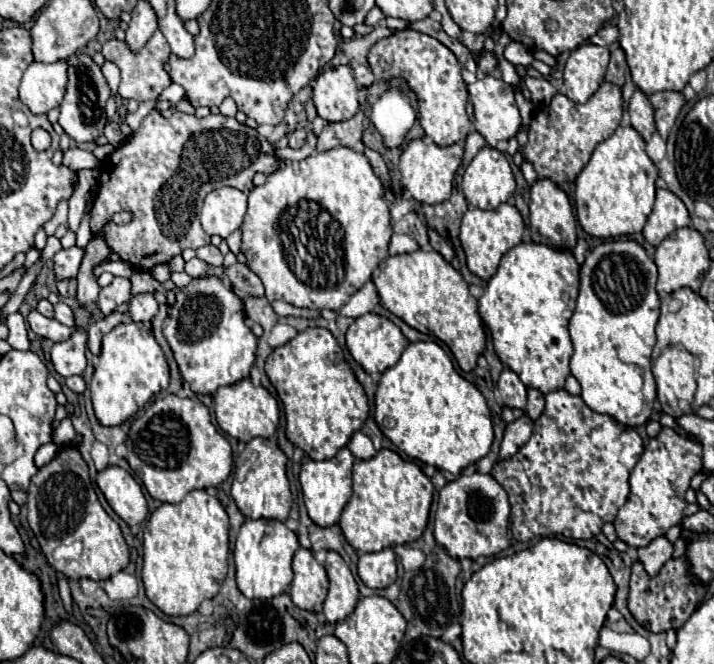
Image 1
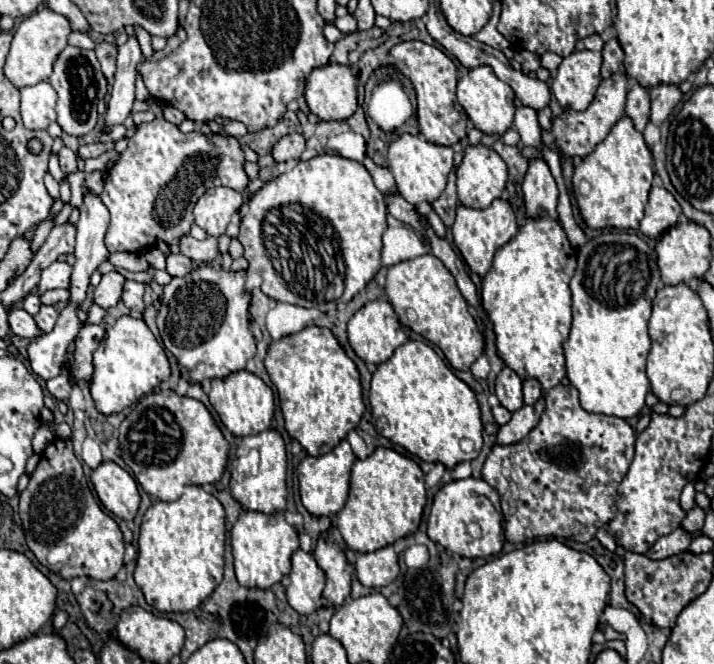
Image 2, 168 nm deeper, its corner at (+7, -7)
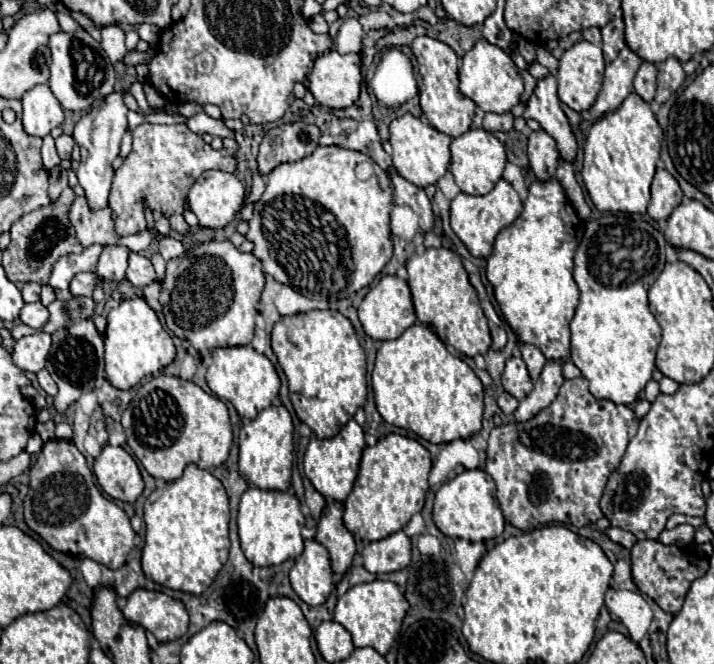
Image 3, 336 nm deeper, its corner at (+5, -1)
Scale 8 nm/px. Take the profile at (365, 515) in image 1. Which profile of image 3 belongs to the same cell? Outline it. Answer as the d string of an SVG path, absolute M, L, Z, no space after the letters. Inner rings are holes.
M388 434L374 446L366 446L356 484L350 496L344 500L346 528L366 542L374 542L402 530L424 506L430 468L430 452L418 440Z

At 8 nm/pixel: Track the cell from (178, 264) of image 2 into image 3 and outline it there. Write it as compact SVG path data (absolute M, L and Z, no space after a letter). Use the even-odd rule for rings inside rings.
M160 236L158 240L158 252L162 254L164 260L170 260L170 258L176 258L180 254L186 254L182 242L174 236Z

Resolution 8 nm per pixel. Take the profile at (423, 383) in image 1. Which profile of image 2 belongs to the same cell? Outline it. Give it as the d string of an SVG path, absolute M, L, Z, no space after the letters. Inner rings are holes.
M408 340L392 354L390 360L382 362L372 374L372 390L368 400L372 406L372 426L376 432L424 462L440 462L452 470L460 462L478 458L482 450L482 422L474 392L452 374L444 360L426 342Z

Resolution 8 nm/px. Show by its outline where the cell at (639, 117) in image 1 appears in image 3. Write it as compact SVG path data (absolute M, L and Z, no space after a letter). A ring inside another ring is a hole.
M642 62L640 68L638 68L638 74L634 78L634 90L646 102L652 102L654 100L654 94L656 94L656 74L658 74L656 64Z

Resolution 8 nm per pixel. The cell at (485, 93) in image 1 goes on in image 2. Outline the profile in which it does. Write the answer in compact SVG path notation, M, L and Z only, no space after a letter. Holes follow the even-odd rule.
M482 66L482 68L474 68L470 70L460 82L458 82L458 102L464 108L464 112L468 114L468 118L472 120L472 124L484 132L484 134L496 134L502 136L506 130L512 128L512 120L514 120L514 92L508 84L504 84L502 80L498 80L490 68Z

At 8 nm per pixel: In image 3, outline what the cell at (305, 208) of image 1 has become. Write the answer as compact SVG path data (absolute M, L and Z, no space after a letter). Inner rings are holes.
M318 146L310 156L298 160L298 162L284 162L280 166L276 166L268 176L266 176L266 192L262 194L260 202L254 204L254 216L250 220L250 230L246 234L246 238L250 242L254 242L254 254L256 258L262 260L264 270L268 274L272 274L278 282L292 286L294 290L298 290L300 294L304 294L306 298L312 300L330 300L330 298L340 298L352 292L358 292L360 288L368 286L378 274L380 270L388 264L388 260L392 258L392 234L390 234L390 210L394 208L394 190L388 178L388 172L382 170L376 162L372 162L374 166L374 174L368 180L360 180L356 178L356 166L360 162L372 162L372 158L364 152L356 152L356 150L346 150L342 146Z

